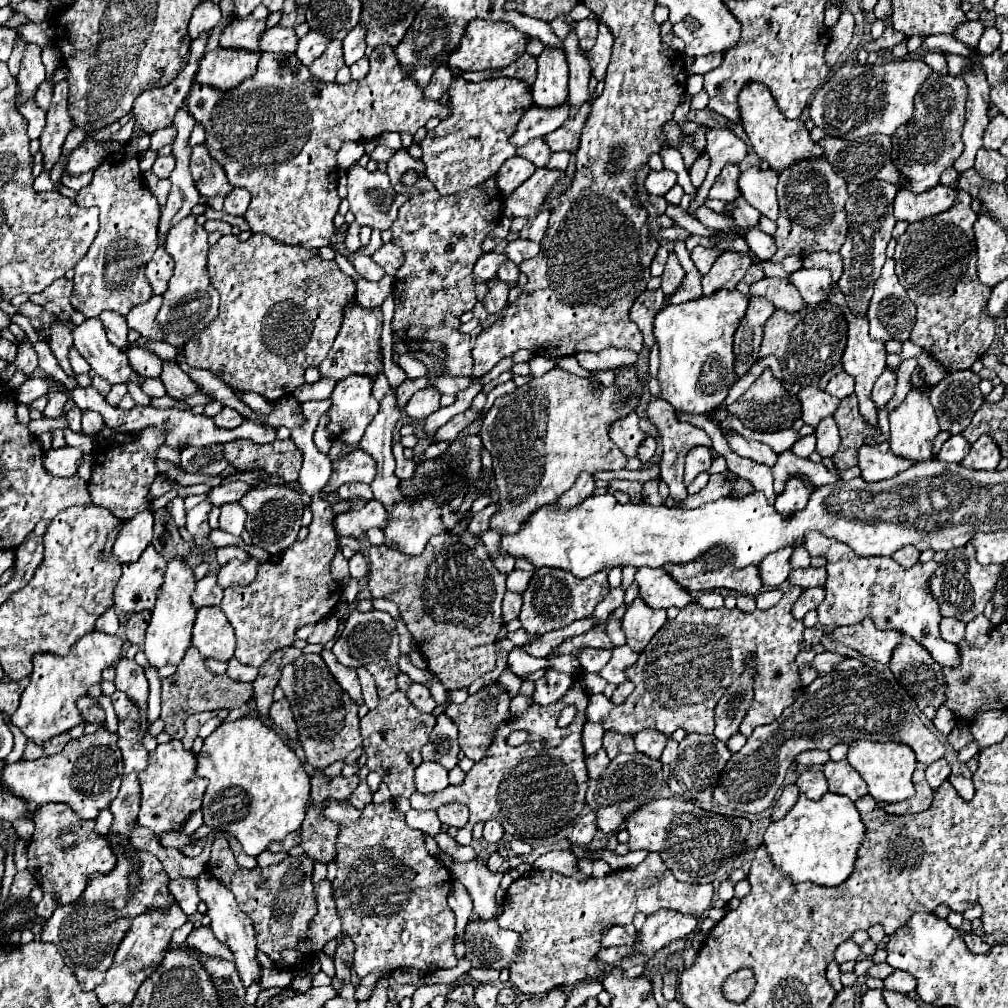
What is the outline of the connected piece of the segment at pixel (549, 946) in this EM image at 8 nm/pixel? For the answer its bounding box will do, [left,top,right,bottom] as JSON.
[497,854,713,994]

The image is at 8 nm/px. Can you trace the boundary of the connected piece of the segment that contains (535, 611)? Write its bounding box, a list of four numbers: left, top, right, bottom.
[519,568,607,634]

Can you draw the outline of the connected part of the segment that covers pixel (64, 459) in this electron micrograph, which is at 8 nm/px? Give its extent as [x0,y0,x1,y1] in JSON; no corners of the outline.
[45,448,83,476]

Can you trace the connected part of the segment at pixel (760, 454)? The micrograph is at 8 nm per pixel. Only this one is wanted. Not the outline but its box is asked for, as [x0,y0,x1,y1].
[727,434,777,466]

